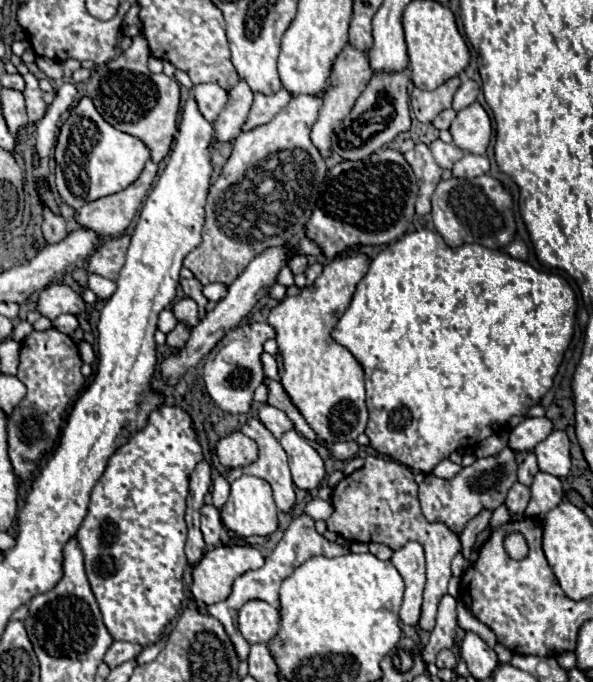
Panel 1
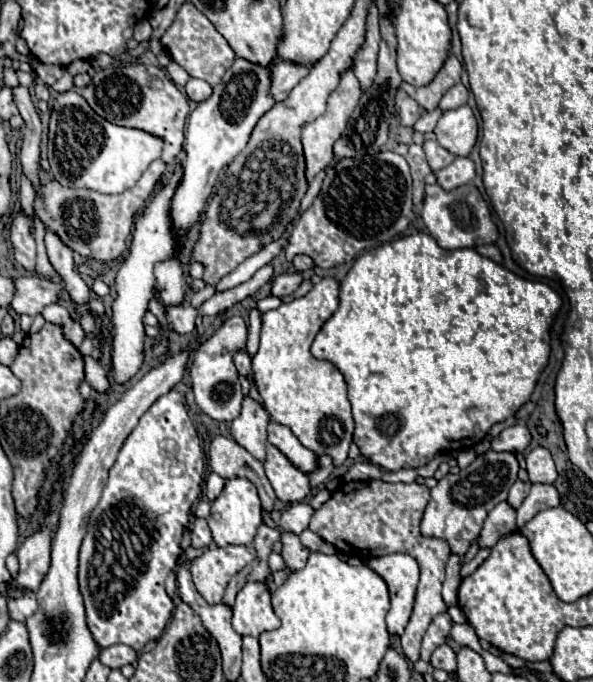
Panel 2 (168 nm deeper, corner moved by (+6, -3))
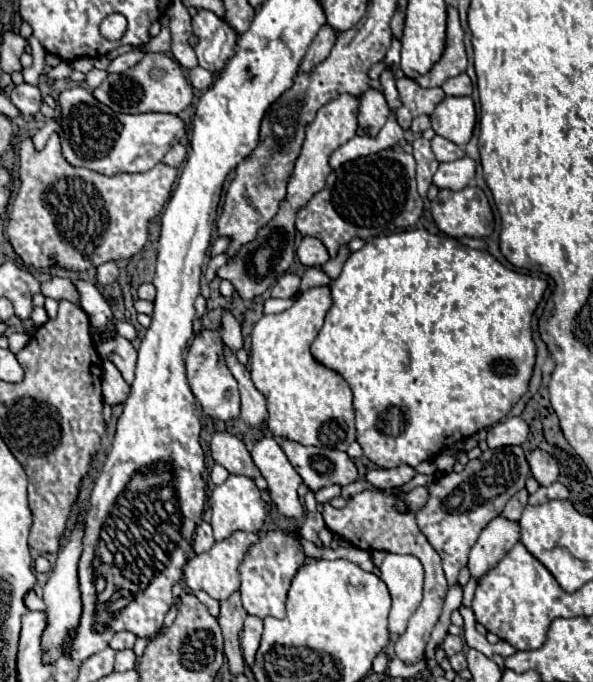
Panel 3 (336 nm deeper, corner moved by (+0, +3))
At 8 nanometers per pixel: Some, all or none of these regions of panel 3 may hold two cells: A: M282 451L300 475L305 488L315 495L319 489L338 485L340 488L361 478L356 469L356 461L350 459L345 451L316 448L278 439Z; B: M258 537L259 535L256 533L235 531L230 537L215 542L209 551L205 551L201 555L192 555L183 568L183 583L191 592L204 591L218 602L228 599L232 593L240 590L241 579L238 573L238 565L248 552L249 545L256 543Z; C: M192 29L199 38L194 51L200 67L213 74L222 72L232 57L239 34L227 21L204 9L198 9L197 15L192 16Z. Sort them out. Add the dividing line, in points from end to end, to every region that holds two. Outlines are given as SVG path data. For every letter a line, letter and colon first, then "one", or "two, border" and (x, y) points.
A: one
B: one
C: one

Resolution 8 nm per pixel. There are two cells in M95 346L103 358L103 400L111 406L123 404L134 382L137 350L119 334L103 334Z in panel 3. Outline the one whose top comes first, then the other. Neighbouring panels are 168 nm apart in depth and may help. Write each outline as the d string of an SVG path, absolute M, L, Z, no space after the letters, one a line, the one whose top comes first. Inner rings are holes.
M103 334L102 340L96 342L95 346L103 360L108 360L116 365L126 383L134 382L137 350L130 341L119 334L115 336Z
M103 360L103 400L111 406L123 404L130 393L131 384L126 383L114 363Z

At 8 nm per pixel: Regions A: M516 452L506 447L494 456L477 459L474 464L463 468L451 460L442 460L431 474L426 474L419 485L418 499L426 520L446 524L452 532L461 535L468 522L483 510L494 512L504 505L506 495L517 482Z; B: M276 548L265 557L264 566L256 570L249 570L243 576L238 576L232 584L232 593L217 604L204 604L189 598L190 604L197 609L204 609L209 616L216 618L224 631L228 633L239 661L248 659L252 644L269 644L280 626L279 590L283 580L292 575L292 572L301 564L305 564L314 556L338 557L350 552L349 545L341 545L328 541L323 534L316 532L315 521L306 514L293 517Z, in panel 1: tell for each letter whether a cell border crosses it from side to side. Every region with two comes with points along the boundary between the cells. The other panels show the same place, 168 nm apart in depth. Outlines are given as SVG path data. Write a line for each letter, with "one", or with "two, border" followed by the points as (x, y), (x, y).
A: two, border (462, 469), (448, 479), (433, 473), (431, 474)
B: two, border (278, 607), (257, 597), (249, 599), (238, 610), (236, 627), (250, 645)

